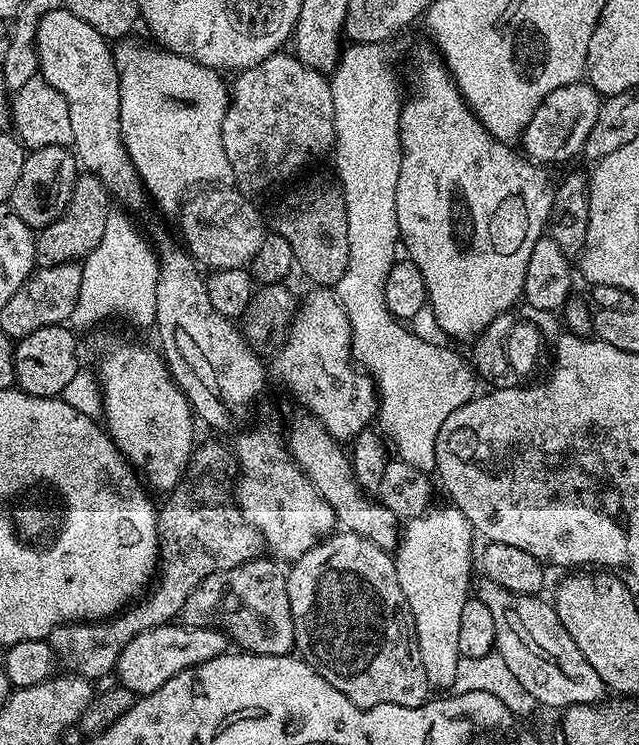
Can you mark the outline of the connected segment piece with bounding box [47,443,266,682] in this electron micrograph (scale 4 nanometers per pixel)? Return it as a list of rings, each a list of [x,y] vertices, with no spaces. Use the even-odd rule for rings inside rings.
[[[201,443],[199,447],[195,449],[188,463],[188,469],[184,472],[184,476],[176,483],[176,487],[171,492],[167,493],[166,499],[168,500],[158,512],[158,527],[160,530],[160,558],[158,561],[158,575],[154,580],[154,587],[143,598],[135,601],[131,606],[124,609],[123,612],[118,612],[114,616],[108,617],[106,620],[93,620],[91,622],[73,622],[71,624],[60,624],[52,631],[48,636],[48,645],[50,645],[56,652],[56,658],[59,667],[63,669],[65,673],[73,676],[81,676],[84,680],[91,680],[93,682],[99,682],[103,676],[111,677],[113,675],[118,658],[122,654],[122,650],[126,650],[127,644],[133,640],[138,634],[146,634],[146,630],[154,630],[158,626],[163,624],[171,624],[180,616],[182,606],[186,602],[186,598],[190,598],[190,594],[195,590],[198,585],[201,584],[206,578],[210,578],[210,574],[220,572],[221,570],[230,570],[234,566],[242,566],[246,562],[255,560],[265,555],[266,549],[264,546],[264,539],[262,534],[258,534],[254,530],[254,526],[250,526],[250,522],[246,522],[246,518],[242,514],[240,507],[236,505],[236,494],[234,491],[234,481],[238,475],[238,465],[236,458],[231,447],[228,448],[224,444],[204,444]]]

